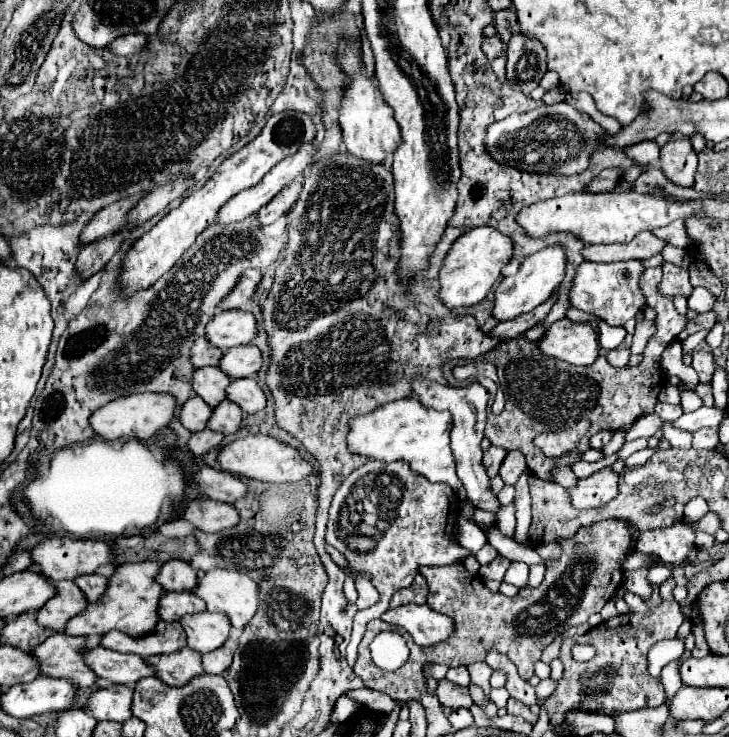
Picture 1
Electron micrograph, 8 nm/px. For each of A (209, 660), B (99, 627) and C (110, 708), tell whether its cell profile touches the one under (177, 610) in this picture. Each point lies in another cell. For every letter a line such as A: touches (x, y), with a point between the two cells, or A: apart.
A: apart
B: touches (157, 605)
C: apart

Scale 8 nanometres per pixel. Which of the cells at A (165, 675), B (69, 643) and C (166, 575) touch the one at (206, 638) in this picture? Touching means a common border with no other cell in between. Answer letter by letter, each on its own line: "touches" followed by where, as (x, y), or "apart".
A: touches (193, 649)
B: apart
C: apart

